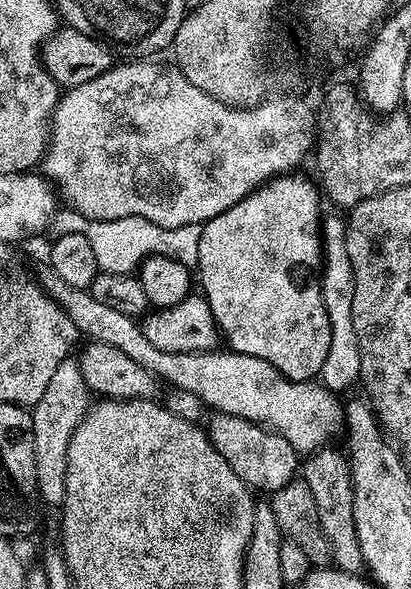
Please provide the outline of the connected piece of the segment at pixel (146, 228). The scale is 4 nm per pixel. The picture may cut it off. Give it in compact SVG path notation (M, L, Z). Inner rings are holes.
M65 209L56 214L53 227L60 235L81 233L81 237L86 237L93 248L93 254L97 257L100 271L131 273L150 255L180 259L186 267L192 269L198 268L199 265L197 249L201 249L203 228L197 223L180 227L162 227L153 225L153 221L145 221L145 217L121 217L113 221L101 221L87 219L80 211Z

